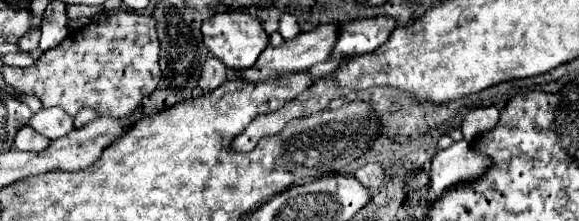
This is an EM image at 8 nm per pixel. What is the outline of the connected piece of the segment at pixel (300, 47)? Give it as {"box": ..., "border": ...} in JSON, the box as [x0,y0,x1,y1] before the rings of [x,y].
{"box":[243,23,339,83],"border":[[[323,23],[323,25],[315,27],[313,31],[299,33],[291,41],[283,41],[279,47],[267,45],[267,49],[261,53],[259,61],[251,69],[243,71],[243,79],[251,81],[251,83],[257,83],[257,81],[265,81],[265,79],[269,79],[271,75],[277,75],[277,73],[295,73],[295,71],[309,69],[315,63],[327,61],[333,53],[337,37],[339,37],[339,23]]]}

